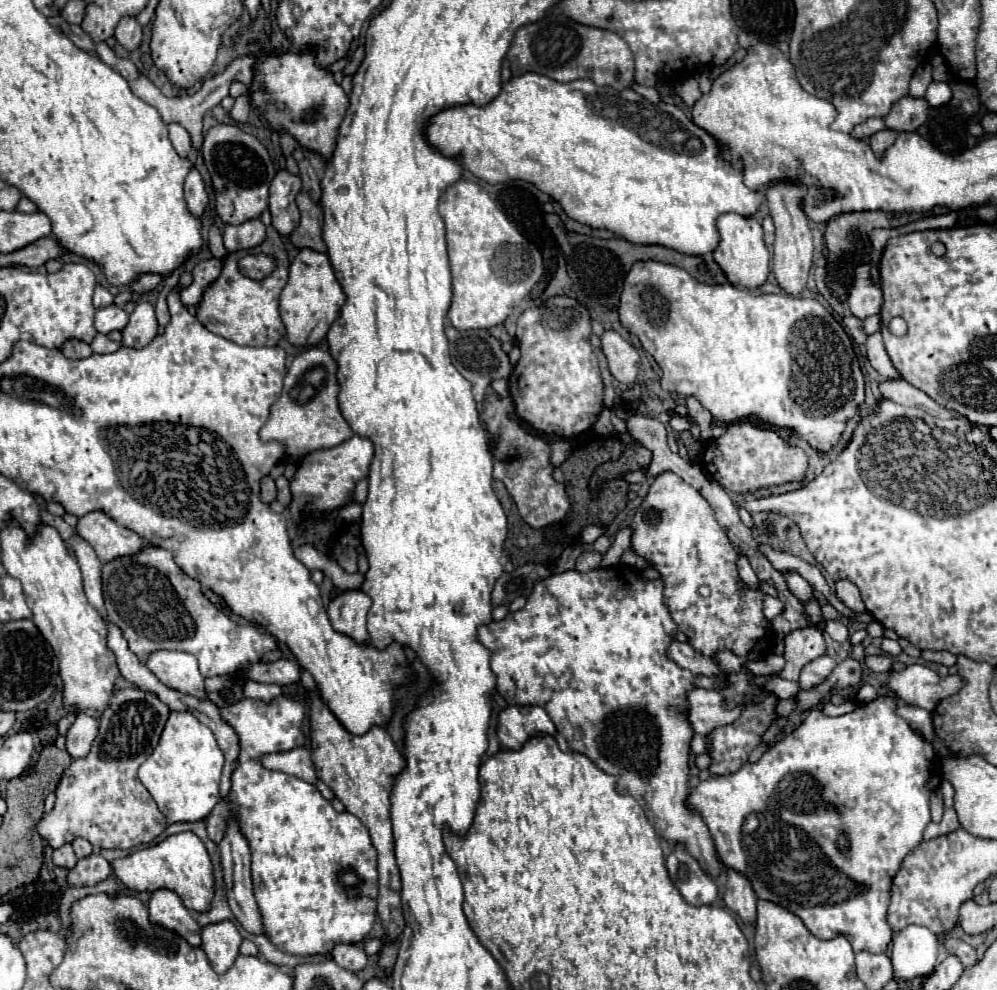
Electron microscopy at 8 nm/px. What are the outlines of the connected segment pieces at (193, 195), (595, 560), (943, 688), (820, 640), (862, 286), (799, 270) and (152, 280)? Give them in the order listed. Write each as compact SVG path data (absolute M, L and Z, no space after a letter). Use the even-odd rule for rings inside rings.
M196 168L190 170L190 174L186 176L184 182L184 200L186 200L186 208L190 210L190 214L194 214L196 218L202 216L206 204L208 204L208 194L204 190L202 184L202 176Z
M594 550L584 552L584 554L580 554L580 558L576 560L576 570L588 572L588 570L592 570L592 568L598 568L600 562L602 562L602 558L604 558L604 554L600 554L600 552L594 552Z
M912 664L902 672L890 672L886 682L888 692L902 698L910 706L920 706L930 712L942 698L958 692L960 686L962 678L958 674L942 680L934 670L920 664Z
M814 626L790 632L784 638L784 644L786 644L786 650L784 650L786 666L780 672L780 676L786 680L794 680L794 682L798 680L804 664L816 660L818 656L822 656L826 652L824 636Z
M858 266L854 274L856 274L854 286L852 286L852 292L848 296L848 306L850 306L852 314L858 320L864 320L868 316L880 314L884 296L882 296L882 290L872 284L868 266Z
M786 182L786 184L774 184L766 190L766 198L768 198L768 208L770 208L770 216L774 220L776 226L776 240L774 240L774 254L772 254L772 270L774 276L780 284L780 288L790 294L790 296L798 296L808 282L808 274L810 268L814 264L812 256L814 256L814 246L812 246L812 232L808 226L808 218L802 212L800 204L804 198L804 188L796 182Z
M142 274L136 282L134 282L134 290L136 292L150 292L152 288L156 288L158 284L160 284L160 280L162 280L162 276L160 274Z

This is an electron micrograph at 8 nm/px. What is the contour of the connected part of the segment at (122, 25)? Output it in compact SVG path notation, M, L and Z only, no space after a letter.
M126 16L118 22L116 32L114 32L116 40L126 48L126 50L134 50L140 46L142 40L142 26L138 24L138 20L134 16Z

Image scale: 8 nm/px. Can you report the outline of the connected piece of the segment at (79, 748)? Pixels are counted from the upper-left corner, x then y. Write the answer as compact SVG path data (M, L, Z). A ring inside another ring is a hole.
M78 714L76 722L66 734L66 752L78 760L90 752L90 746L98 734L98 720L88 714Z

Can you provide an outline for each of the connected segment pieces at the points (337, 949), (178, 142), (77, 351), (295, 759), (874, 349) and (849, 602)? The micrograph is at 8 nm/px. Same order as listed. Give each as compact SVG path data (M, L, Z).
M338 944L338 946L334 946L332 958L340 968L346 968L346 970L352 970L352 972L358 972L366 966L366 954L356 944Z
M170 124L168 130L170 130L170 142L172 142L172 146L178 150L178 154L182 154L182 158L188 158L190 150L192 150L188 132L180 124Z
M76 338L66 340L66 342L62 344L62 348L60 348L60 350L64 352L64 356L66 356L66 358L74 358L74 360L78 360L78 358L86 358L86 356L90 356L90 354L92 354L92 348L90 348L86 342L76 340Z
M296 748L284 754L266 754L260 758L260 762L270 768L270 770L280 770L286 774L292 774L304 782L316 784L318 776L316 776L316 768L314 768L314 760L308 748Z
M880 332L868 336L866 340L866 352L868 352L868 360L872 364L872 368L876 372L880 372L884 378L900 378L900 374L896 372L896 368L892 366L886 350L884 350L884 344L882 344L882 336Z
M848 580L836 582L836 596L838 596L838 600L842 600L848 608L852 608L856 612L864 612L866 610L864 608L864 602L860 598L858 588L852 582L848 582Z

